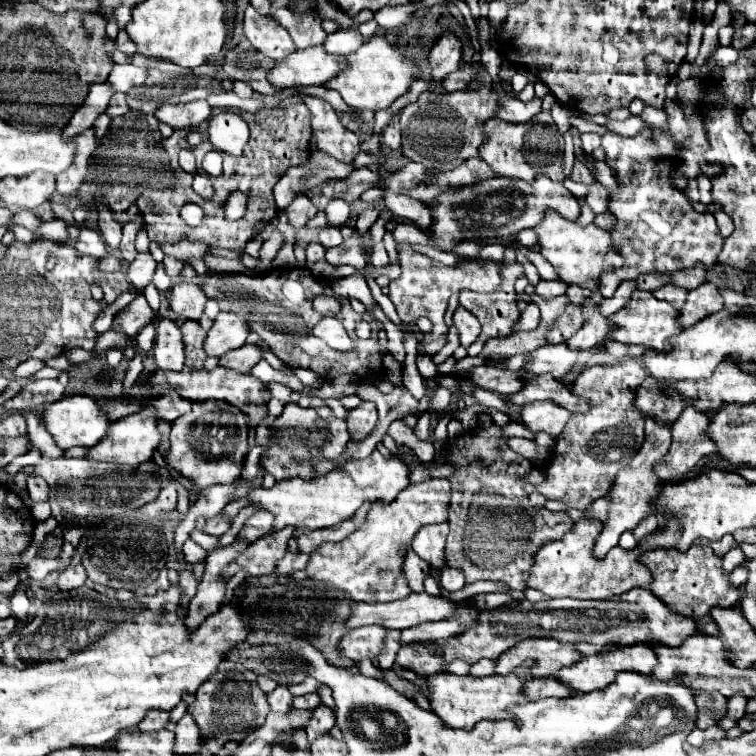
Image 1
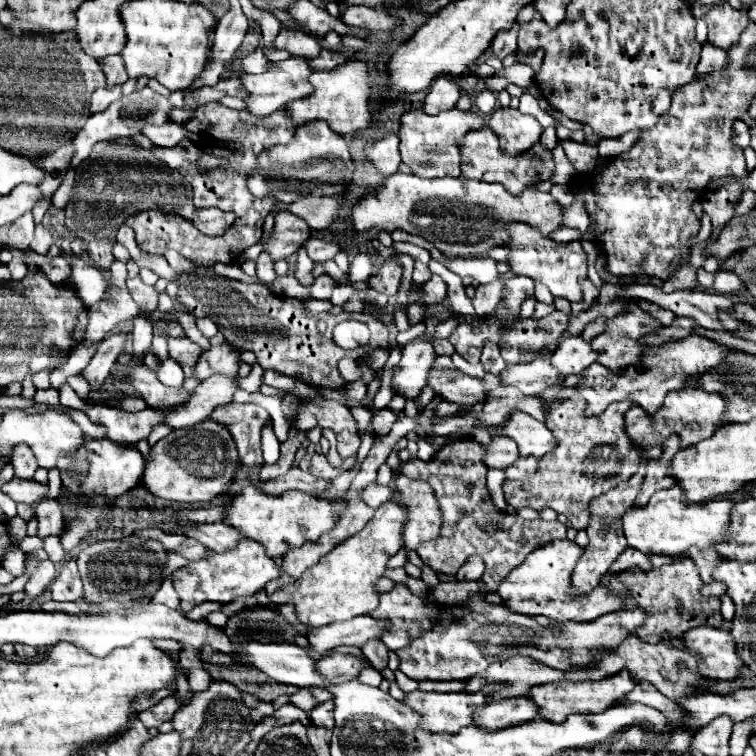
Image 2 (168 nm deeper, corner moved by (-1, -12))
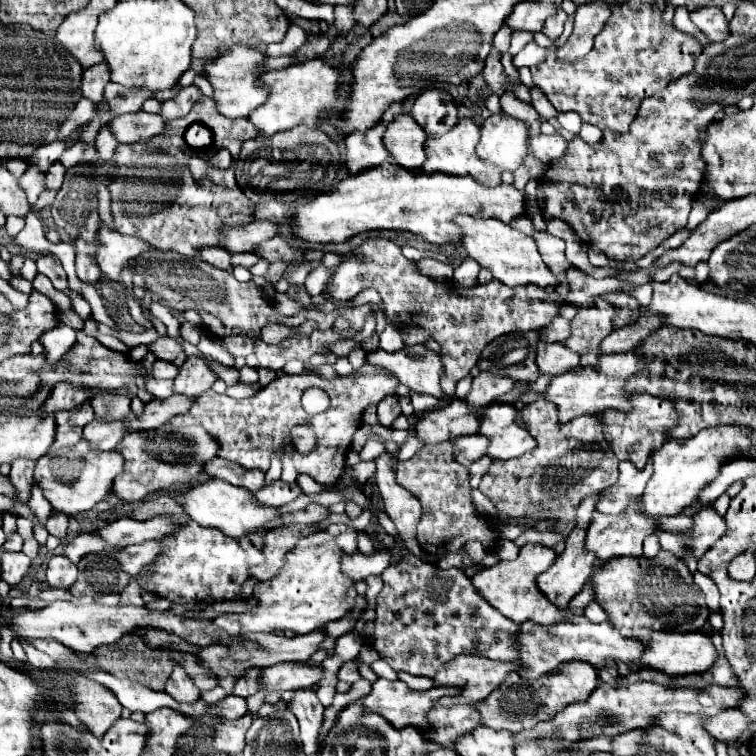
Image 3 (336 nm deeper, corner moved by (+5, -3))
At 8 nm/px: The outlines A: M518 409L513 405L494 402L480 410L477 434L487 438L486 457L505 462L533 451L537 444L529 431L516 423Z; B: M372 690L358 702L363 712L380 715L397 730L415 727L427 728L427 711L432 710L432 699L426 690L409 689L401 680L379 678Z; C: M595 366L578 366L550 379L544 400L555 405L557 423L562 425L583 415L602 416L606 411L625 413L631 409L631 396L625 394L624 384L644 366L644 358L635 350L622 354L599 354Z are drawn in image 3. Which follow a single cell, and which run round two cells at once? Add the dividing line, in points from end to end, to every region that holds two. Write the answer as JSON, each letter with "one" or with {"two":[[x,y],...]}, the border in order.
{"A":"one","B":"one","C":"one"}

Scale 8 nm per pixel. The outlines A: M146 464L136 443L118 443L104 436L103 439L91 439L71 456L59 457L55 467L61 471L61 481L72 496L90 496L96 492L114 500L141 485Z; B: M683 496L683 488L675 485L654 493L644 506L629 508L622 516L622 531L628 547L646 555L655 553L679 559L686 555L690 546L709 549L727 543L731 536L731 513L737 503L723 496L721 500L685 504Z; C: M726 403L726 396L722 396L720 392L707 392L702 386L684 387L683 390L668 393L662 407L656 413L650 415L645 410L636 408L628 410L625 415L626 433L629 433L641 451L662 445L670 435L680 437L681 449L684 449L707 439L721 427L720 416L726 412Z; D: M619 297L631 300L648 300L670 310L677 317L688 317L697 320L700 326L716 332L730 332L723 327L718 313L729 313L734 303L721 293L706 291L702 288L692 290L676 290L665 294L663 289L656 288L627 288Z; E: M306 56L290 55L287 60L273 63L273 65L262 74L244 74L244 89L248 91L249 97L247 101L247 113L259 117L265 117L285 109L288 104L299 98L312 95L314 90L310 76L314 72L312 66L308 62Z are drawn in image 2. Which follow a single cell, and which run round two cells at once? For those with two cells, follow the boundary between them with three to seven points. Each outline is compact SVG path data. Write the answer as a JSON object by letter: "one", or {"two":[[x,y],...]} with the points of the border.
{"A":"one","B":"one","C":"one","D":"one","E":"one"}

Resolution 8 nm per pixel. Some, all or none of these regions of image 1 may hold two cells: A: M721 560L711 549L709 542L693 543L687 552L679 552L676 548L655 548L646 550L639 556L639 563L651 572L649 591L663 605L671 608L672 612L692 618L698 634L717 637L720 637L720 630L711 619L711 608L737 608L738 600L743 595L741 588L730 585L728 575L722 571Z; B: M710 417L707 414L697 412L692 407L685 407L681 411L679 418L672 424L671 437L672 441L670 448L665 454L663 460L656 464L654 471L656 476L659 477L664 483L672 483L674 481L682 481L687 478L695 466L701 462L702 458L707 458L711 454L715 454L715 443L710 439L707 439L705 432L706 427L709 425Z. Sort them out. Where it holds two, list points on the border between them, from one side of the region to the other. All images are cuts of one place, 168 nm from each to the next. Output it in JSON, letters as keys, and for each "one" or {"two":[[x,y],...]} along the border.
{"A":"one","B":"one"}

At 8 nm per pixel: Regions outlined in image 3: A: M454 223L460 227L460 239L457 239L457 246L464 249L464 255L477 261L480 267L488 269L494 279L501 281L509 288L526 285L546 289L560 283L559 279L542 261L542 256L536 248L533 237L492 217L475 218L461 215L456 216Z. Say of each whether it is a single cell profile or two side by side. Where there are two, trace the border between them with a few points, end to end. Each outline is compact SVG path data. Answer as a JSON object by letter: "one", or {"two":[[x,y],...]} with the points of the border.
{"A":"one"}

